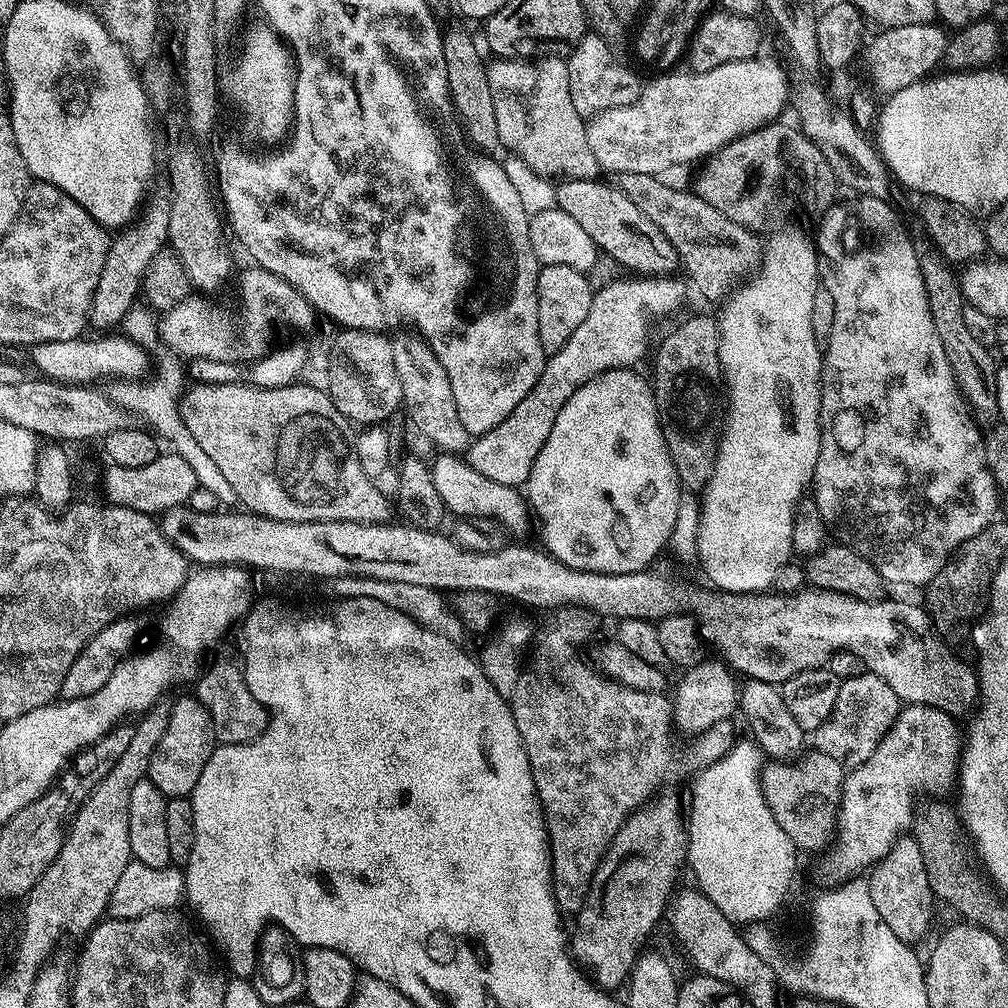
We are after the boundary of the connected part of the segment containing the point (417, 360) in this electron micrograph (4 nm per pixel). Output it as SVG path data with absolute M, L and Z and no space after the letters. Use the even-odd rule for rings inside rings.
M415 331L400 332L391 337L394 350L394 370L398 370L398 382L402 382L403 411L408 411L412 424L444 454L460 454L467 449L470 437L462 418L458 418L458 406L454 402L454 390L450 390L450 378L442 370L442 362L434 354L424 337Z

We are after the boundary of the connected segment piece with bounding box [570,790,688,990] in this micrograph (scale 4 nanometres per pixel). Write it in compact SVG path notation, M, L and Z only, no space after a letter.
M668 790L637 808L612 839L588 887L584 904L575 913L576 933L570 936L575 957L581 965L592 964L591 975L602 988L616 990L631 977L636 961L645 951L648 935L669 911L674 896L672 887L680 871L685 871L687 858L686 812L680 809L679 798L671 796Z

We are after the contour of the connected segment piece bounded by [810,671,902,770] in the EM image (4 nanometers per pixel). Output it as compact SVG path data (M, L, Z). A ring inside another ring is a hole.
M866 671L860 677L841 680L830 718L826 718L826 722L822 722L822 726L810 734L811 747L834 758L834 762L844 765L845 769L862 766L862 762L866 762L866 758L878 750L882 738L886 738L894 726L901 707L898 694L894 694L894 690L890 690L890 686L886 686L886 682L872 672Z

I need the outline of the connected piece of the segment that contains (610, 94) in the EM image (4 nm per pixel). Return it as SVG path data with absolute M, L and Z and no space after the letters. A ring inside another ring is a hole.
M584 35L577 44L572 45L566 56L566 63L570 74L570 98L585 118L618 106L630 106L630 102L640 96L642 80L624 65L627 63L613 53L600 36Z

